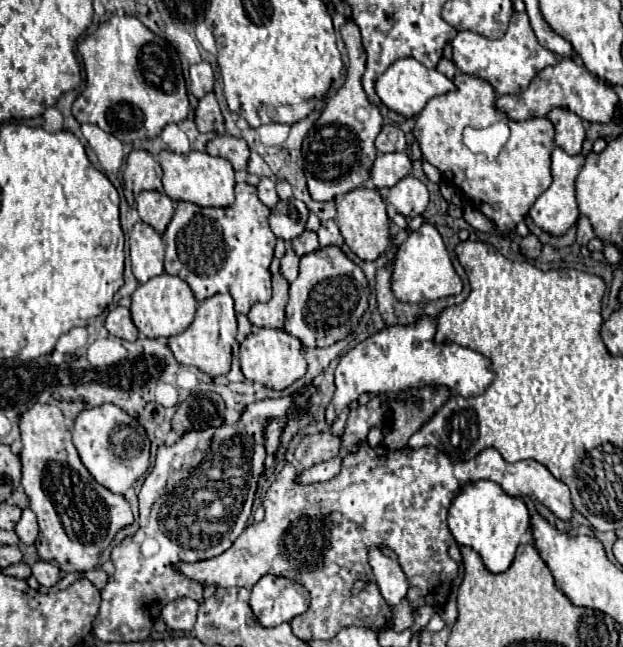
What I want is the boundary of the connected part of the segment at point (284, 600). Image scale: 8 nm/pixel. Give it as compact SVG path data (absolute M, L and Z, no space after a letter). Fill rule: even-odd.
M264 575L250 591L250 609L262 627L290 623L310 605L308 591L286 577Z

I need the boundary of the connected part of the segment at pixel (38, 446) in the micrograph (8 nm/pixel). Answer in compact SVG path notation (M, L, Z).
M32 405L20 415L20 435L22 487L38 517L40 537L34 545L40 559L56 563L64 573L94 569L100 553L112 543L116 531L134 521L128 501L102 487L82 465L64 413L58 407Z

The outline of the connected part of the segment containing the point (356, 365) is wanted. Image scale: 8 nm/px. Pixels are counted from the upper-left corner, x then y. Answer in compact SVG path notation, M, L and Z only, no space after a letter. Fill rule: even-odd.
M422 317L412 327L388 327L376 333L374 337L368 337L352 351L348 351L336 367L336 393L332 397L332 403L326 407L326 421L332 423L338 417L338 413L350 401L358 399L362 393L392 393L392 391L402 391L410 387L422 387L430 381L436 383L436 379L446 381L450 379L450 375L454 381L454 377L458 375L456 371L460 371L460 379L458 379L458 385L450 387L452 395L470 397L470 395L482 393L494 377L492 371L488 369L488 359L482 353L470 351L456 343L436 345L434 329L436 329L434 319ZM464 377L472 377L472 379L464 379Z

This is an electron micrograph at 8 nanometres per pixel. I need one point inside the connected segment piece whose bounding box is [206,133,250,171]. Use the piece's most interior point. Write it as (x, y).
(235, 150)

